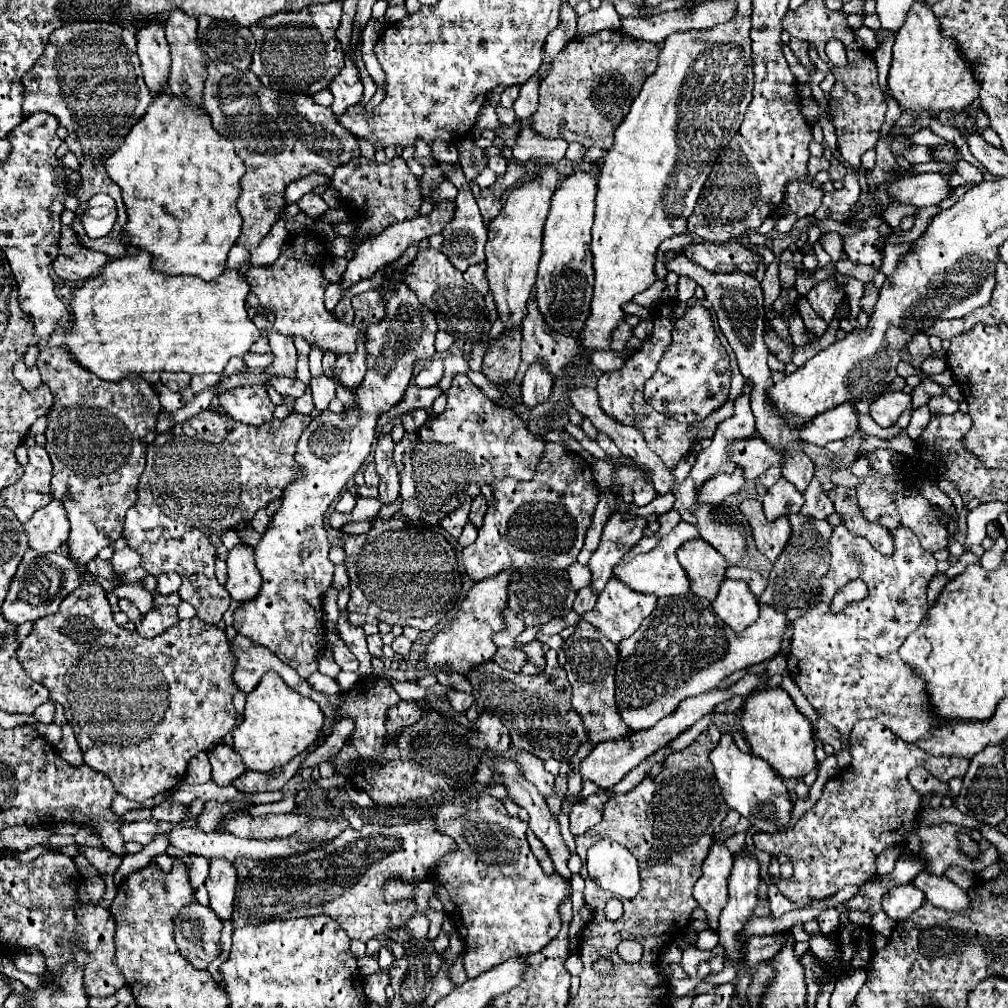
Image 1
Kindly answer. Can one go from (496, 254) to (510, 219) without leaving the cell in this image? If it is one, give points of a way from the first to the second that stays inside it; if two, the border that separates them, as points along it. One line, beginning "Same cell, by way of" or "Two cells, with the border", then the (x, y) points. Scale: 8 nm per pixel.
Same cell, by way of (510, 240)

